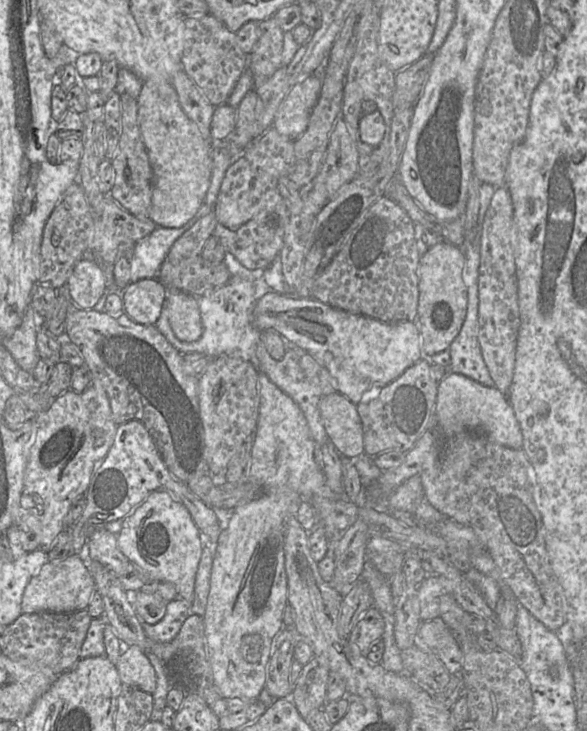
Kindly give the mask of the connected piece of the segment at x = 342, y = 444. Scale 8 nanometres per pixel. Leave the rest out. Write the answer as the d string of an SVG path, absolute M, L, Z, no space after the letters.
M341 393L323 396L319 410L326 433L337 451L346 457L364 453L364 437L357 406Z

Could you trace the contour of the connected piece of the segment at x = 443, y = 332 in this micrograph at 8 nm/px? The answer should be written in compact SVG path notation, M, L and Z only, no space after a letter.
M442 239L430 247L419 260L418 324L424 357L449 349L459 334L467 313L467 288L463 280L465 256L460 247Z

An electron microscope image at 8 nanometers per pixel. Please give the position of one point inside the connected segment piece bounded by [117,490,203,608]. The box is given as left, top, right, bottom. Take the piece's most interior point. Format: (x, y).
(160, 536)

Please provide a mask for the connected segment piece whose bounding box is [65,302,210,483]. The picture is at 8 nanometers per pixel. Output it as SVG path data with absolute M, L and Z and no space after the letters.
M70 302L65 332L81 351L85 365L91 373L91 383L105 391L113 420L117 425L131 420L143 423L165 465L178 480L187 483L196 475L210 475L204 457L205 442L199 411L199 378L188 372L183 354L167 341L155 325L137 323L125 311L119 317L112 317L105 311L83 310Z

